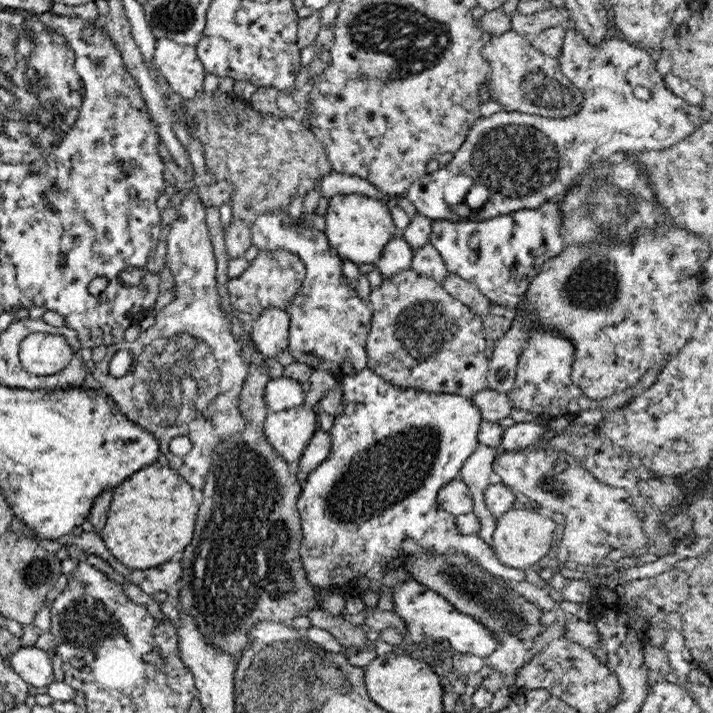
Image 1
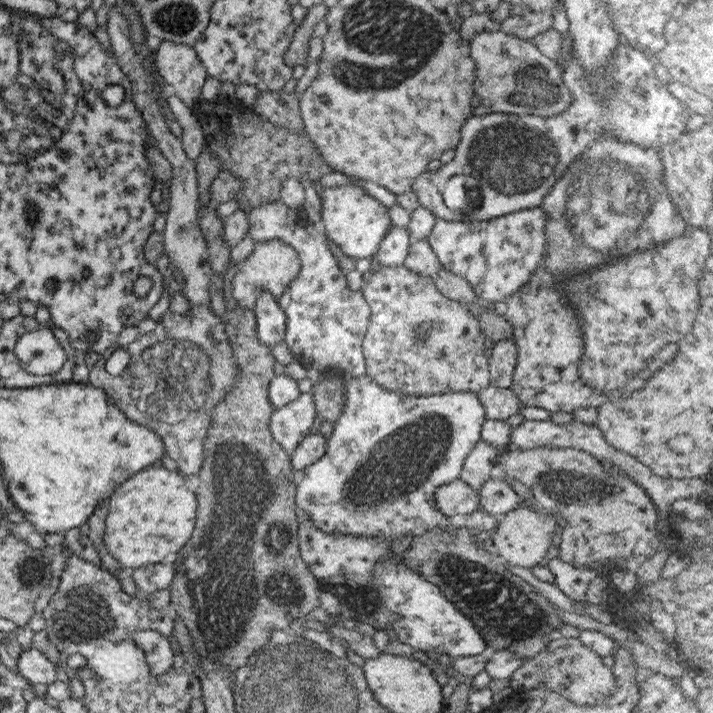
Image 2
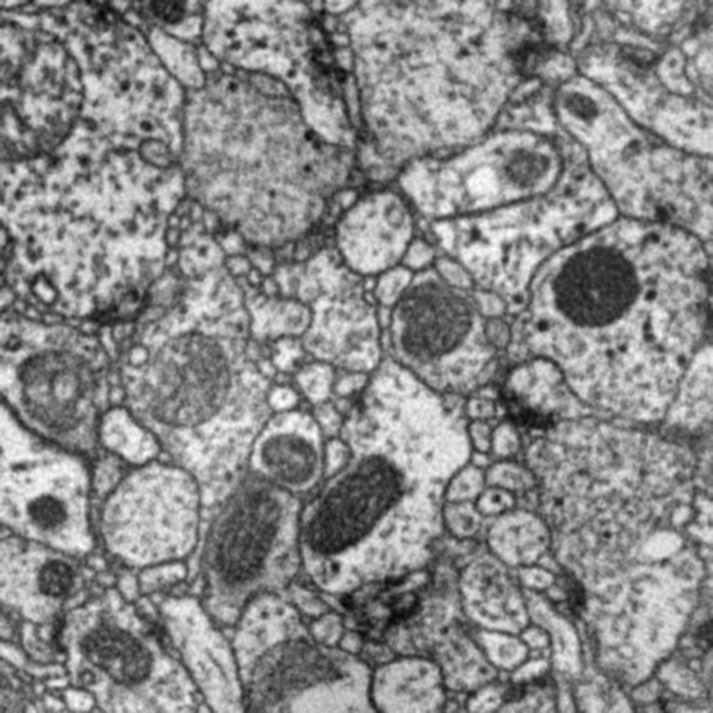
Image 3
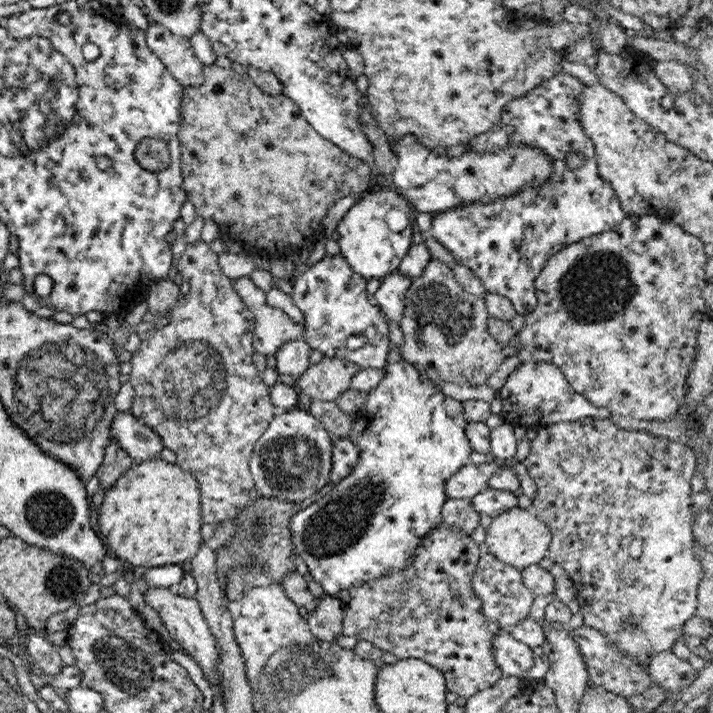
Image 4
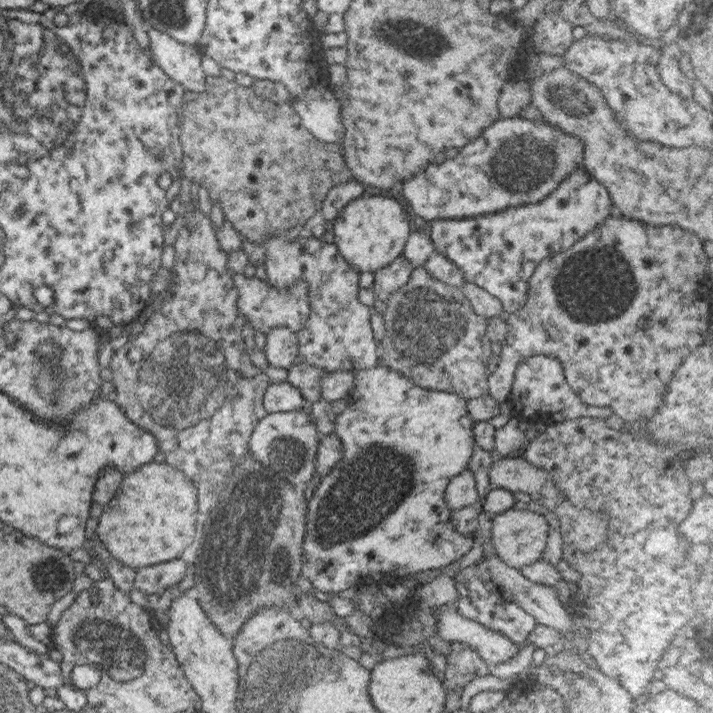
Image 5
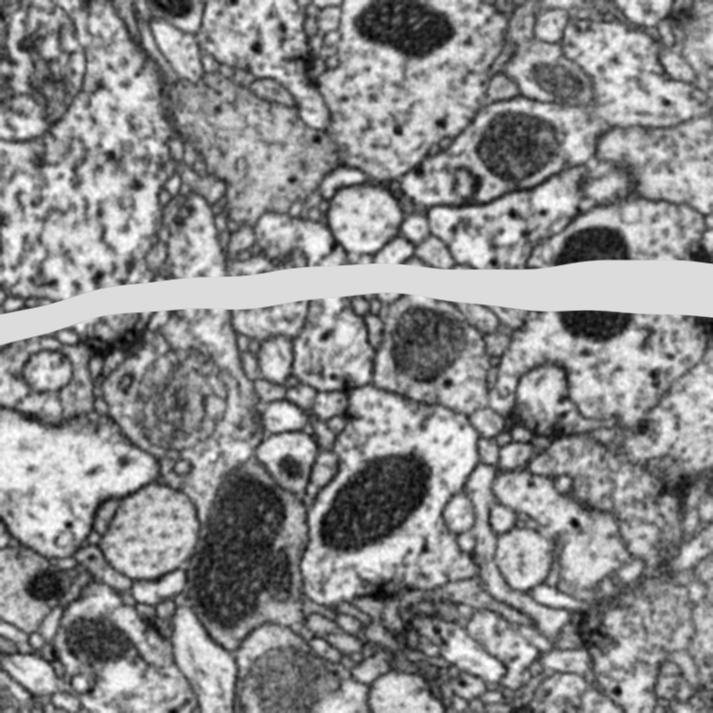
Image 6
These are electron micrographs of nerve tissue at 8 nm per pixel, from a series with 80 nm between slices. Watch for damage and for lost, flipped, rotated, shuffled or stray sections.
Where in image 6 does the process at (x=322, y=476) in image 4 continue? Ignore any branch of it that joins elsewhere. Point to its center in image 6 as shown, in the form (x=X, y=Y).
(x=288, y=458)

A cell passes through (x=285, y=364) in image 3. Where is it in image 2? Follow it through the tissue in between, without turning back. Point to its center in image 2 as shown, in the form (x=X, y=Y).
(x=270, y=321)

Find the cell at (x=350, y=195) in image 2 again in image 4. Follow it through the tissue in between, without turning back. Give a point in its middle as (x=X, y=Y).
(x=368, y=247)

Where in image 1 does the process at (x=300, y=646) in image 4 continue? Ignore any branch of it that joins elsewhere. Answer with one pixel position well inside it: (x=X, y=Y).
(x=300, y=706)

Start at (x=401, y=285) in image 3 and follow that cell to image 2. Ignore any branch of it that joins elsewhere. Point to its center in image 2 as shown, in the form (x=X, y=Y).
(x=394, y=247)

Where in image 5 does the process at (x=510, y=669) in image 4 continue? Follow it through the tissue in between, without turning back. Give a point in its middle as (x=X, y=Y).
(x=493, y=647)

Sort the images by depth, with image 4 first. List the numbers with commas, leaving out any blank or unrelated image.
4, 3, 5, 6, 1, 2

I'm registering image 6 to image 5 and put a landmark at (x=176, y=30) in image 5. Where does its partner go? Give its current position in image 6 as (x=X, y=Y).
(x=175, y=15)

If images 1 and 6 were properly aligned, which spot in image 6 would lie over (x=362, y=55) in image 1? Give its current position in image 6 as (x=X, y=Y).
(x=362, y=48)

